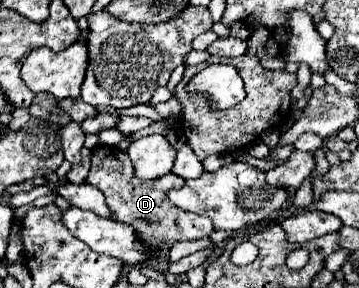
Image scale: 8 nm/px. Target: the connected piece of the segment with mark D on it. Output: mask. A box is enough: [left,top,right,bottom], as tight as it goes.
[86,147,214,259]

